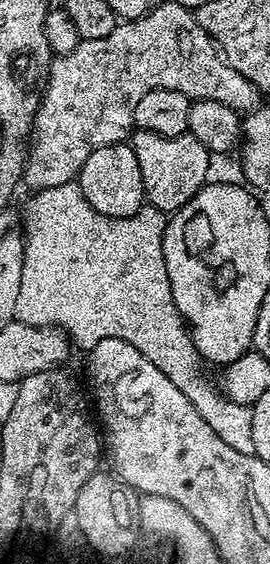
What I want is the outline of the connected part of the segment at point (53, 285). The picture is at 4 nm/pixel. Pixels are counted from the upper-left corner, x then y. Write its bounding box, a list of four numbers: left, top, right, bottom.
[16,182,253,453]

